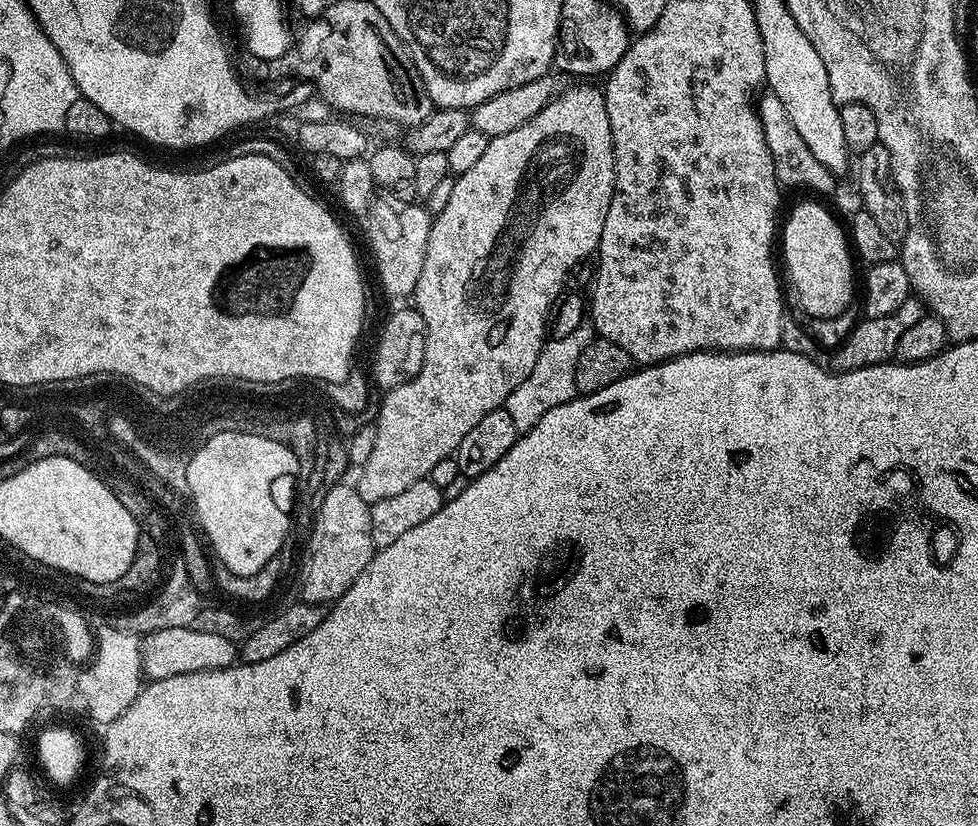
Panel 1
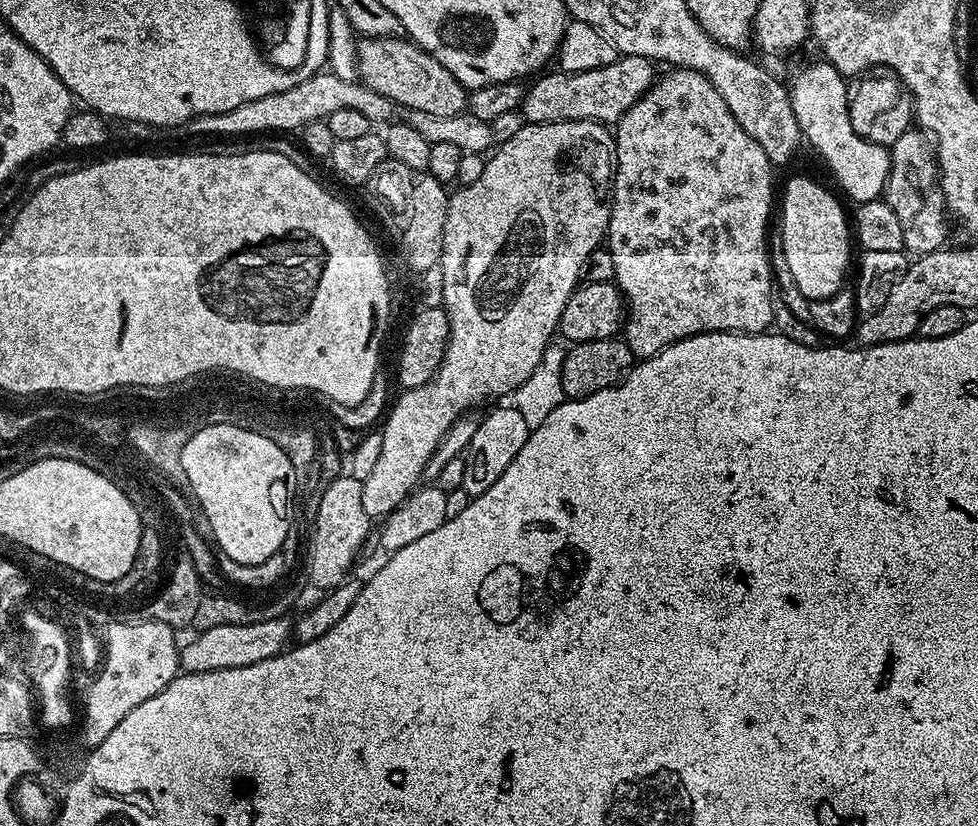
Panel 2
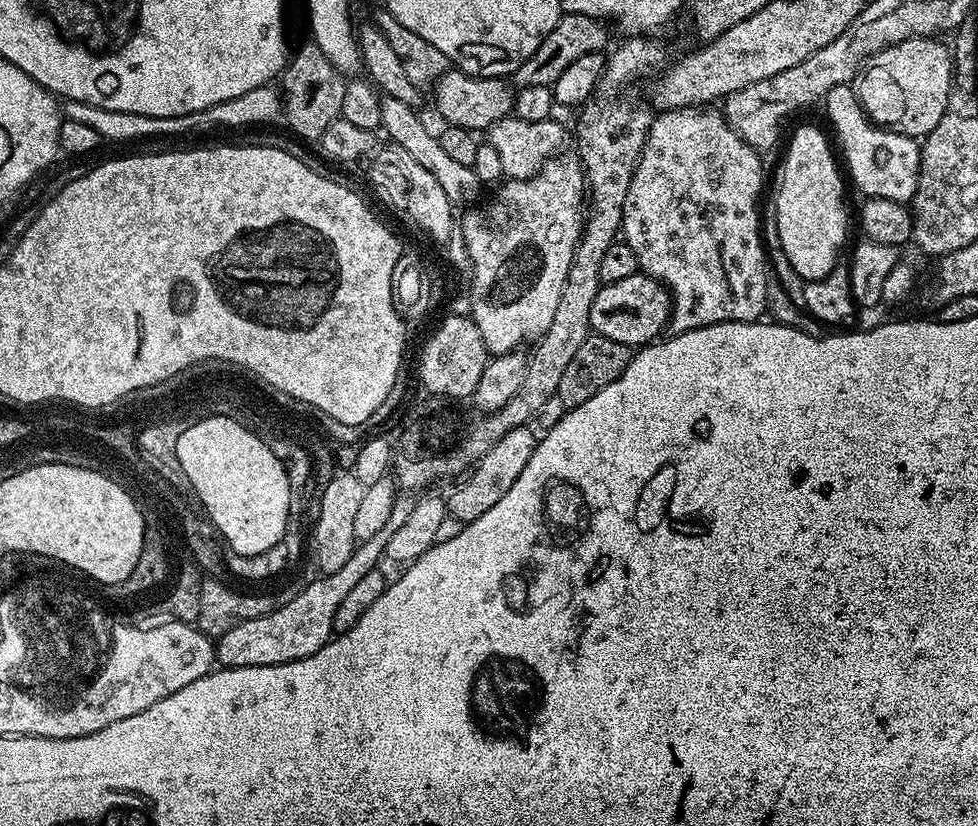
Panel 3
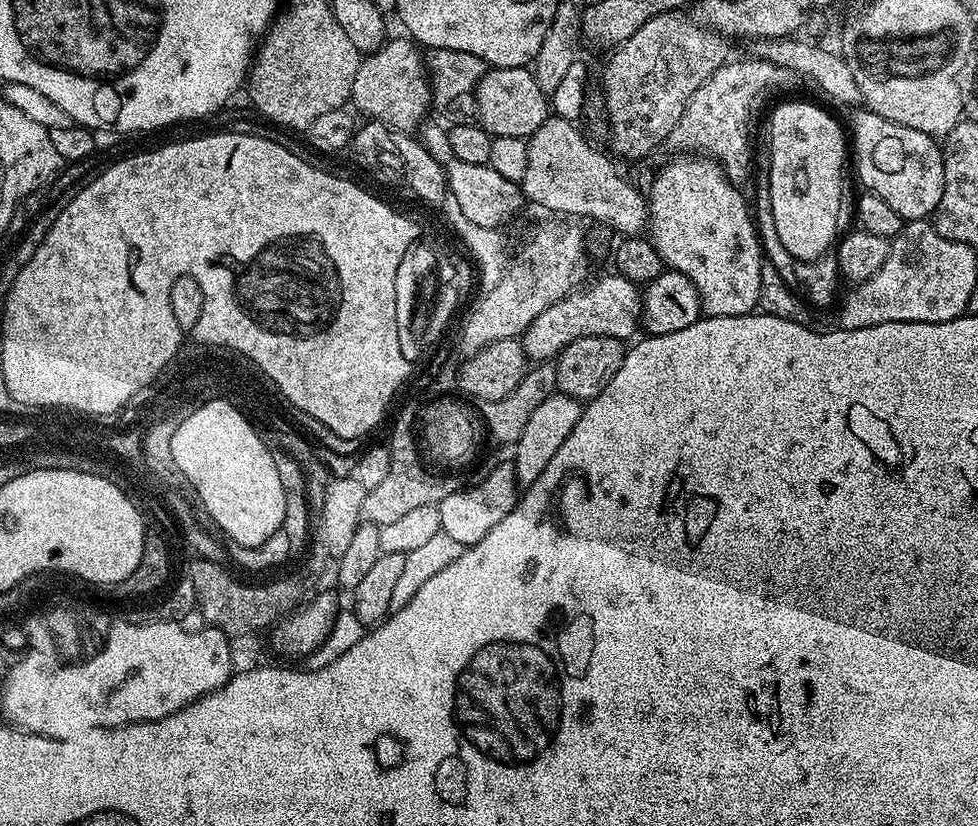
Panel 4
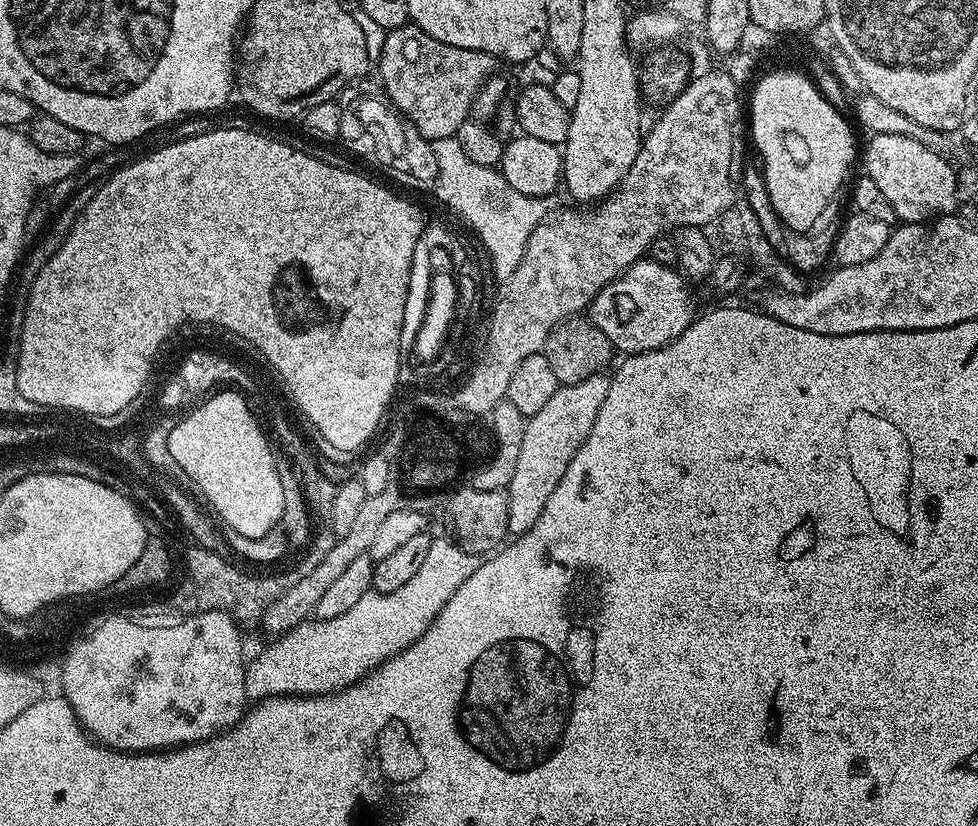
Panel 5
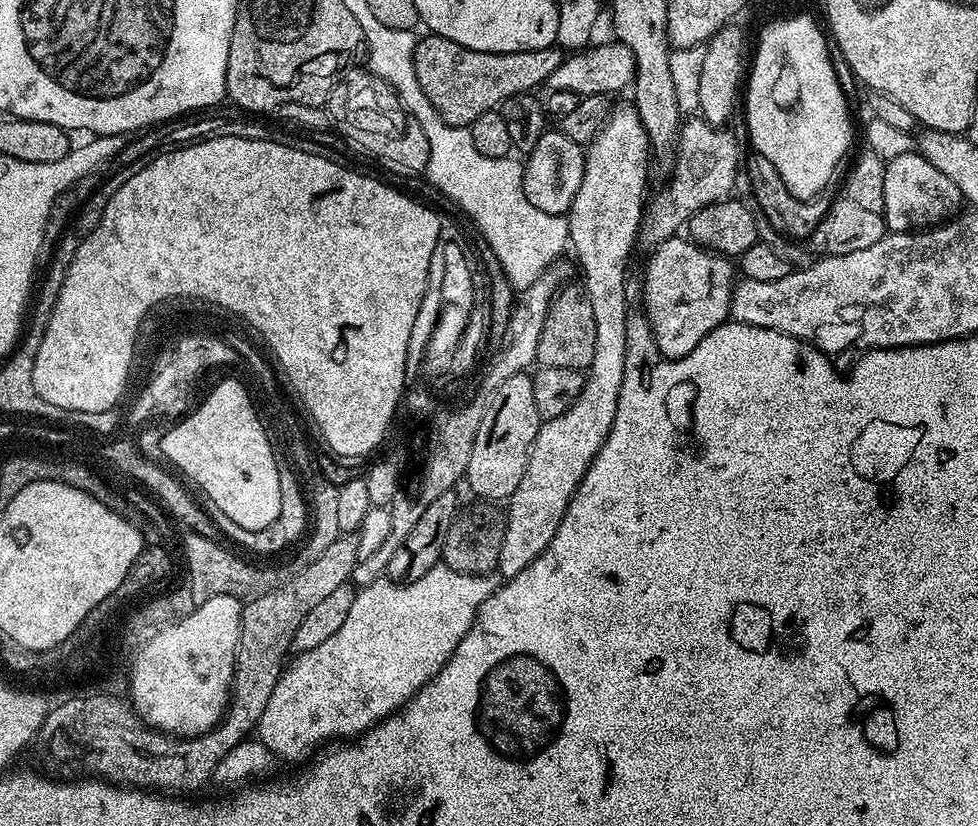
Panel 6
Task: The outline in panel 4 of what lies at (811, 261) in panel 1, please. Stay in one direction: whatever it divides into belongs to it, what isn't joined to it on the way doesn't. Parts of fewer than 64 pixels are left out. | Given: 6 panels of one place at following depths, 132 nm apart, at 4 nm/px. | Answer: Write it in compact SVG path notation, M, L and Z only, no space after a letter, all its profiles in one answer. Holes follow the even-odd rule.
M804 100L779 104L771 109L772 117L770 112L766 120L774 230L778 230L782 246L786 246L794 258L817 260L838 240L836 227L840 224L840 183L844 180L846 132L826 109L816 104L807 104Z

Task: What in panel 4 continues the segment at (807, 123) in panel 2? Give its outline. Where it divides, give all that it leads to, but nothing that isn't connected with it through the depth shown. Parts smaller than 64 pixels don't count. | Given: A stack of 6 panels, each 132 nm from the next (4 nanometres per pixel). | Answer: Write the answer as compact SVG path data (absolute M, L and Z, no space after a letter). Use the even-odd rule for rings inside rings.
M861 110L852 116L850 148L856 151L856 172L863 187L898 210L905 222L922 220L935 213L944 189L944 153L933 137Z

